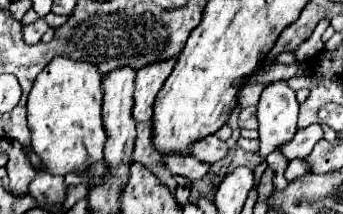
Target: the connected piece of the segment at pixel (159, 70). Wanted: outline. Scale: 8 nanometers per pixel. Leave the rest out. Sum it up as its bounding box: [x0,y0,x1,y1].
[134,60,176,122]

